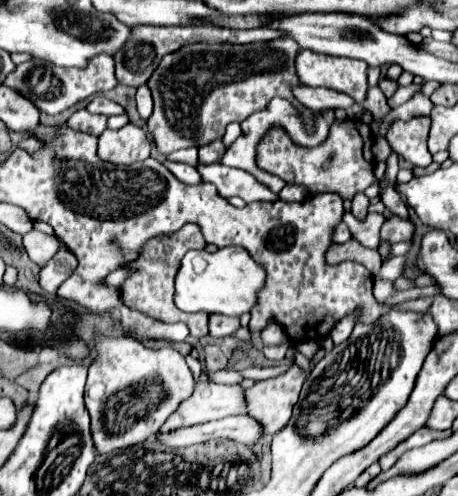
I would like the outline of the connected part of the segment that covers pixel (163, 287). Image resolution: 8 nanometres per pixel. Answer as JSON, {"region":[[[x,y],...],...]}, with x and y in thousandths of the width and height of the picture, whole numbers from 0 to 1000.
{"region":[[[406,450],[397,462],[367,470],[367,474],[345,474],[332,478],[328,486],[314,490],[306,514],[271,534],[271,542],[284,546],[284,558],[262,575],[262,603],[275,611],[284,623],[310,627],[314,635],[328,635],[332,643],[358,647],[358,651],[406,651],[415,663],[415,679],[437,683],[441,675],[454,671],[454,635],[450,631],[402,631],[380,615],[380,563],[393,542],[393,526],[415,502],[445,502],[450,486],[445,474],[437,470],[437,458],[428,450]]]}

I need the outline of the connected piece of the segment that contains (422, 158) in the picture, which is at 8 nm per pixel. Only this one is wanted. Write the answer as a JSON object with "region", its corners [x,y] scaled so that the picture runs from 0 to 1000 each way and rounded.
{"region":[[[937,234],[906,236],[895,244],[865,240],[843,264],[843,284],[886,325],[904,329],[908,337],[934,337],[943,329],[943,313],[930,296],[937,264]]]}

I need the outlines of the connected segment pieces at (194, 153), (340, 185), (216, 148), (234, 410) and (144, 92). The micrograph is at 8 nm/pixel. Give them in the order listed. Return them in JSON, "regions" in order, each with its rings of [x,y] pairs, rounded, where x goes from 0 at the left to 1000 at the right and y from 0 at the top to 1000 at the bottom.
{"regions":[[[[393,300],[393,304],[380,304],[376,313],[367,313],[367,325],[397,325],[397,329],[415,329],[415,333],[428,333],[432,329],[432,300]]],[[[760,240],[751,248],[729,244],[716,280],[681,300],[651,296],[633,288],[620,264],[594,260],[594,268],[585,268],[563,296],[563,329],[581,345],[603,345],[603,353],[616,357],[624,369],[659,373],[677,393],[738,389],[747,401],[773,401],[777,389],[790,389],[808,373],[825,369],[817,353],[817,317],[808,296],[808,256],[777,240]]],[[[476,280],[476,288],[463,288],[454,296],[437,296],[437,329],[441,333],[459,333],[459,329],[476,329],[489,313],[489,288]]],[[[428,772],[428,788],[380,829],[349,869],[454,853],[507,837],[541,837],[541,813],[524,776]]],[[[319,171],[301,175],[297,183],[297,216],[310,240],[323,240],[332,228],[332,196],[328,196],[328,179]]]]}

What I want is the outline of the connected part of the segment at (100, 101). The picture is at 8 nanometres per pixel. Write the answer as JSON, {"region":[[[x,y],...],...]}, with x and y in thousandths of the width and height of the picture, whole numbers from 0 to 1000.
{"region":[[[214,192],[214,196],[205,196],[197,208],[192,208],[192,216],[188,216],[197,228],[223,228],[223,232],[262,232],[262,228],[271,228],[271,216],[266,212],[258,212],[253,204],[240,204],[240,200],[231,200],[231,196],[223,196],[223,192]]]}

